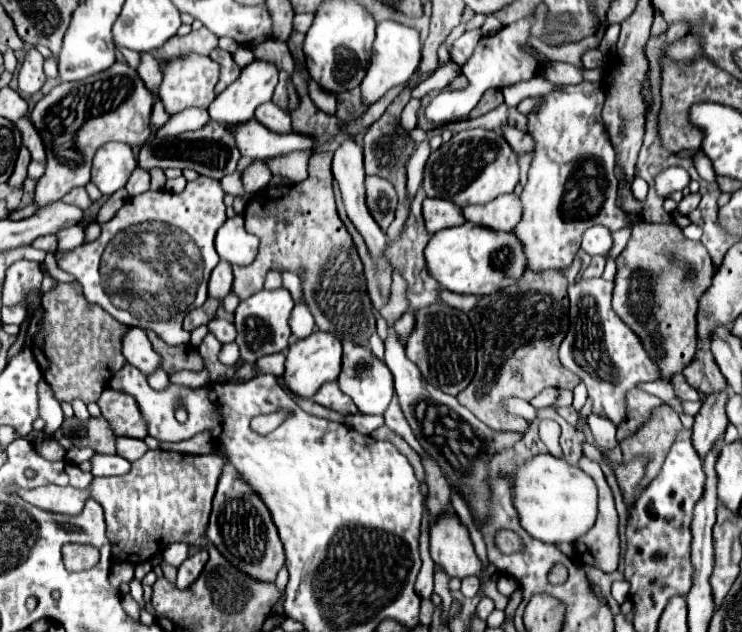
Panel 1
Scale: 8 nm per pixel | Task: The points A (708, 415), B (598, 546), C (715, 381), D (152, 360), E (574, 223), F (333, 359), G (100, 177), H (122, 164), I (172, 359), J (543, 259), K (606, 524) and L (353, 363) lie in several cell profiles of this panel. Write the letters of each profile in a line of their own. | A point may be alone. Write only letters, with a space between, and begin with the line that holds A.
A
B K
C
D
E J
F
G H
I
L

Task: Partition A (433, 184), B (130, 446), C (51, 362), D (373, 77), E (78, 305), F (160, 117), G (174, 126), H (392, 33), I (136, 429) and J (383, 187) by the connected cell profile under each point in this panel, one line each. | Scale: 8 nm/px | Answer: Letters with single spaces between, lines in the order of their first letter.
A
B
C E
D H
F
G
I
J

